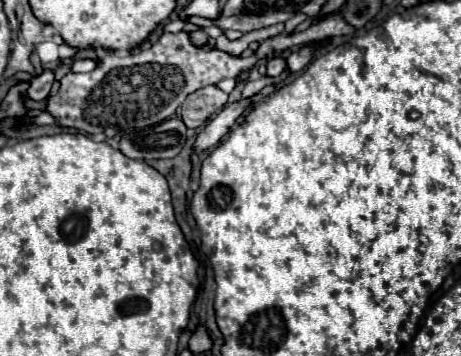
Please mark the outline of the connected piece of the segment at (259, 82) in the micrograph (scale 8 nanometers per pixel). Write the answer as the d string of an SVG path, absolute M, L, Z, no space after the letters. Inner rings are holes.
M254 66L250 70L250 76L245 83L242 96L244 96L244 98L251 97L260 92L267 85L279 85L281 82L285 81L289 75L290 72L286 69L281 75L275 78L262 76Z

